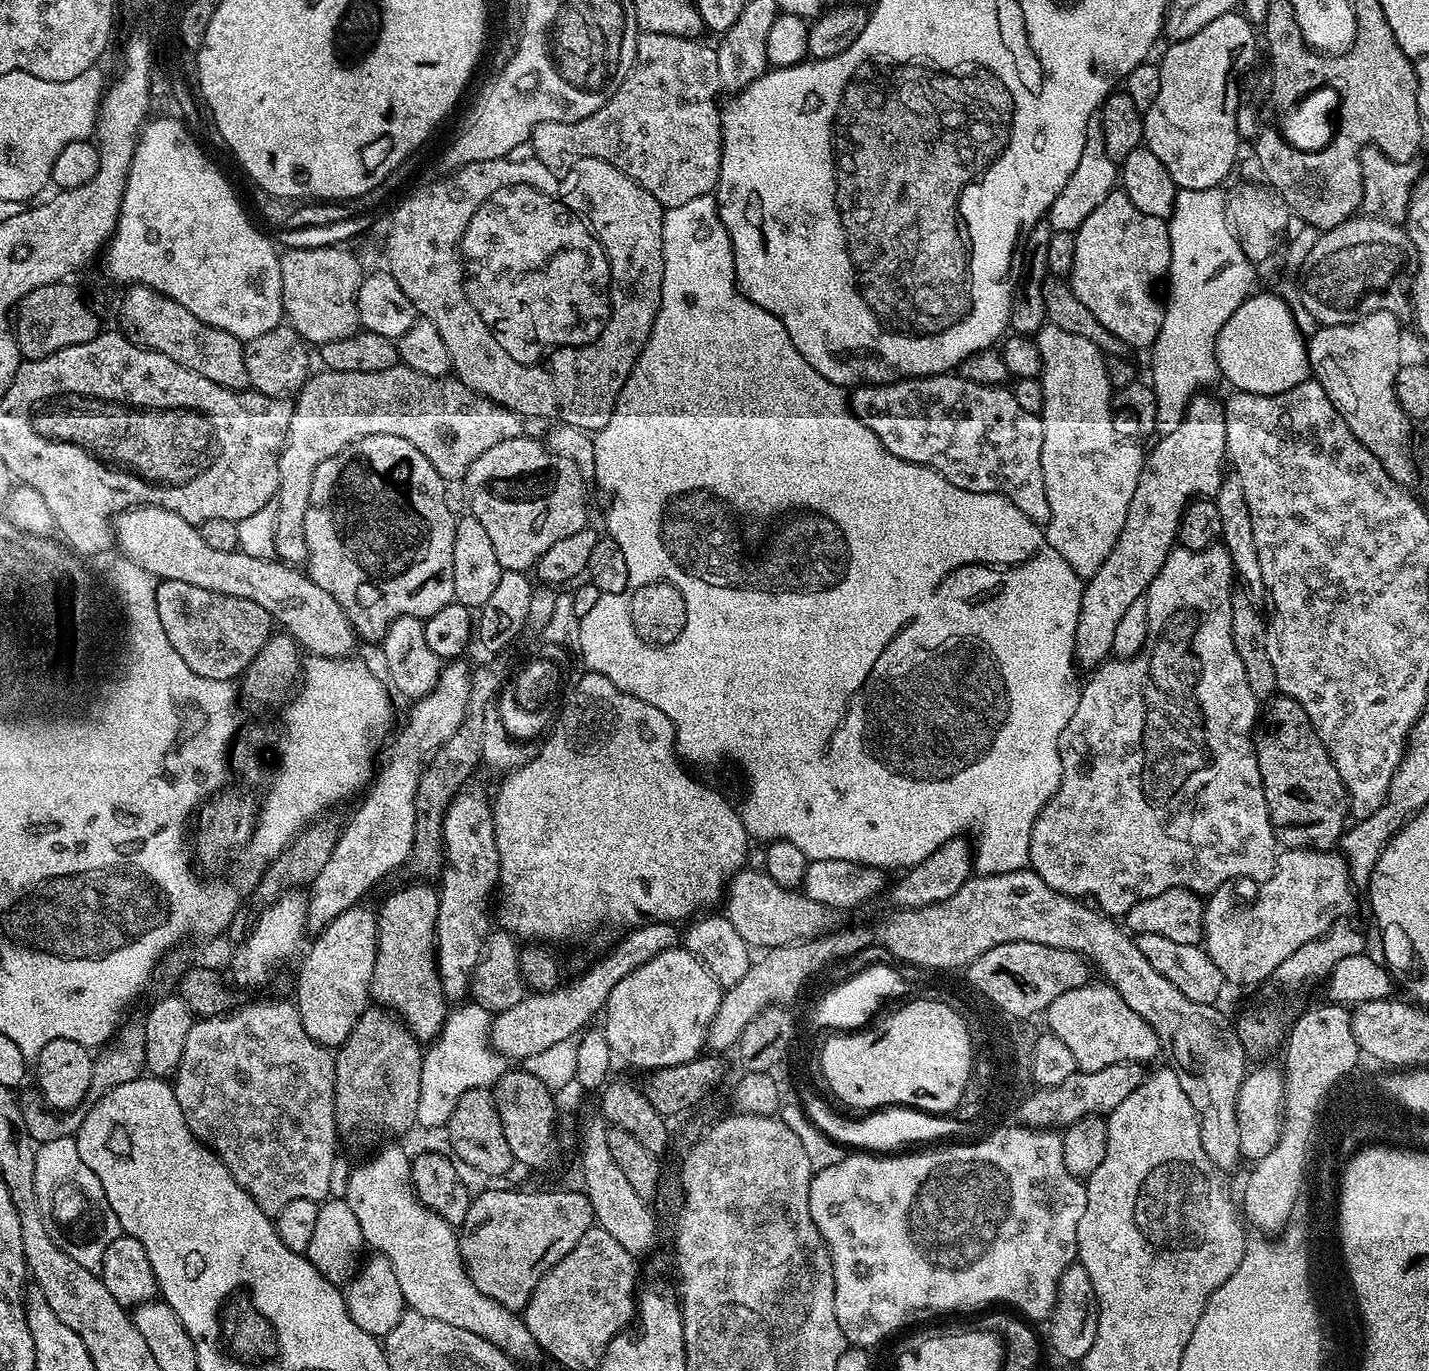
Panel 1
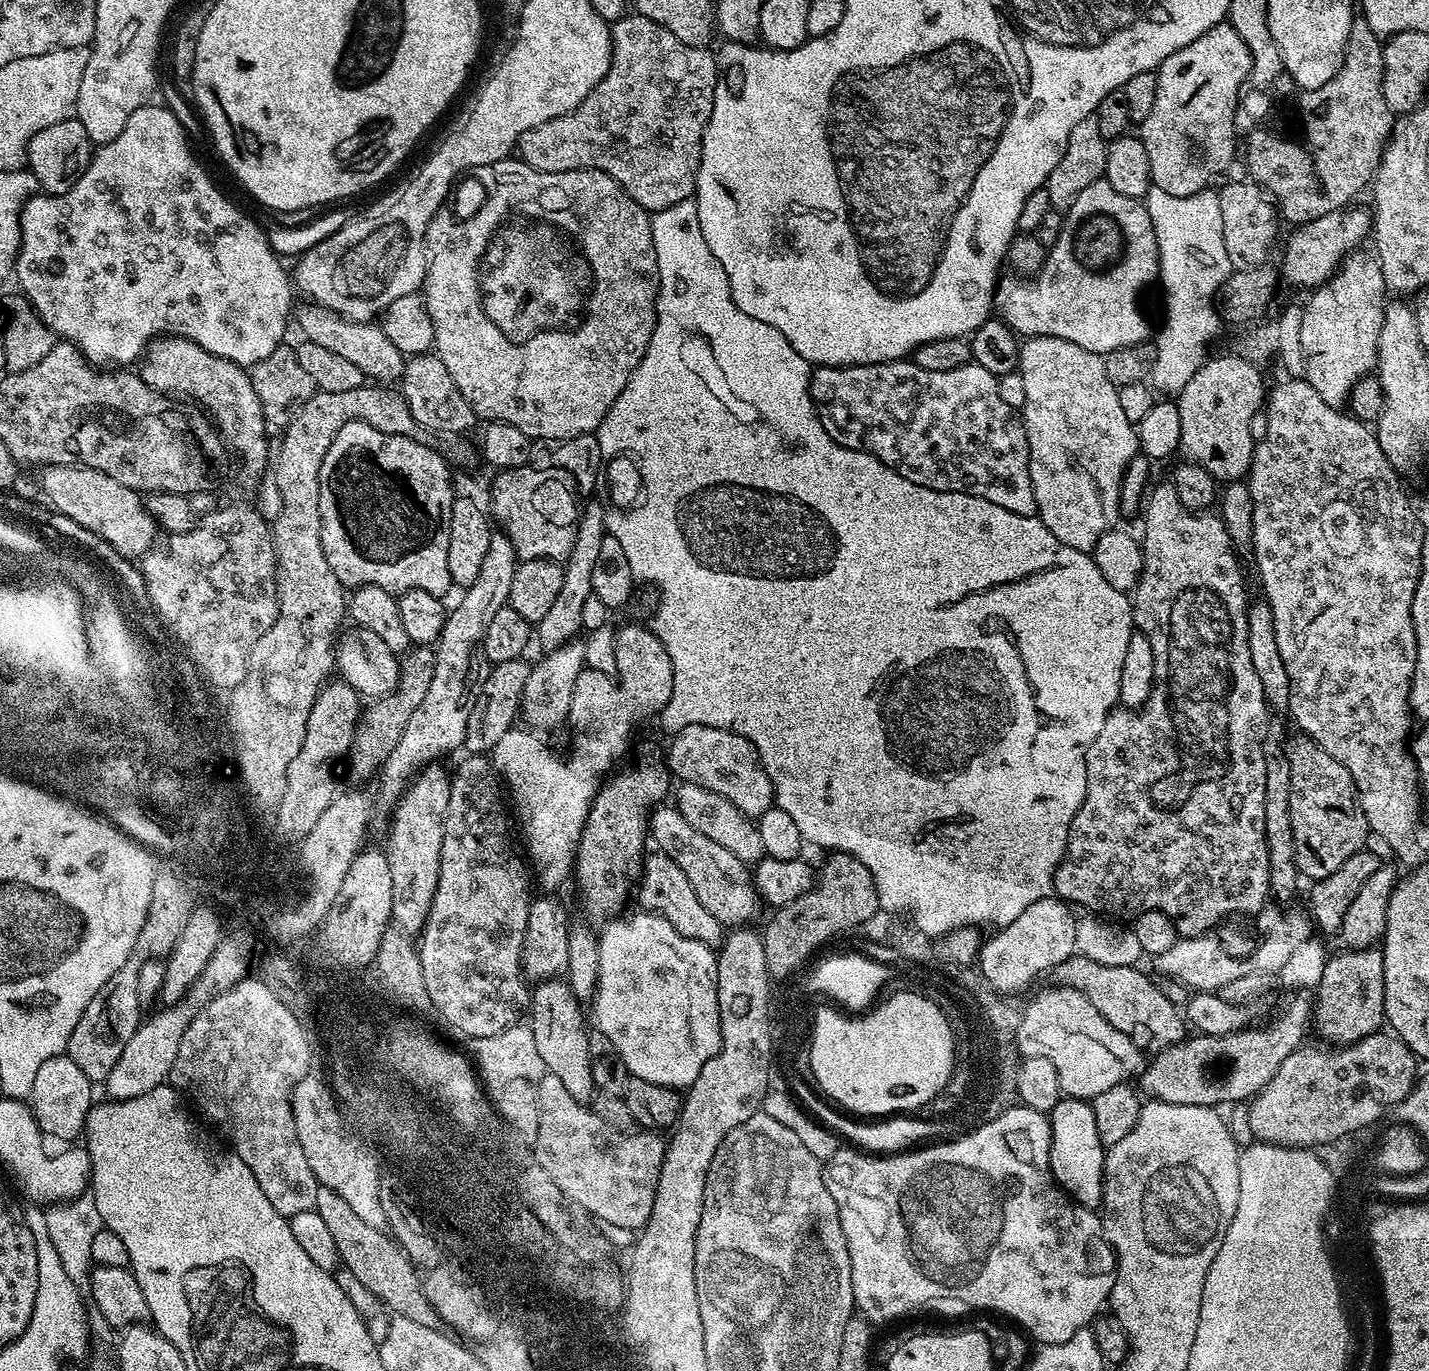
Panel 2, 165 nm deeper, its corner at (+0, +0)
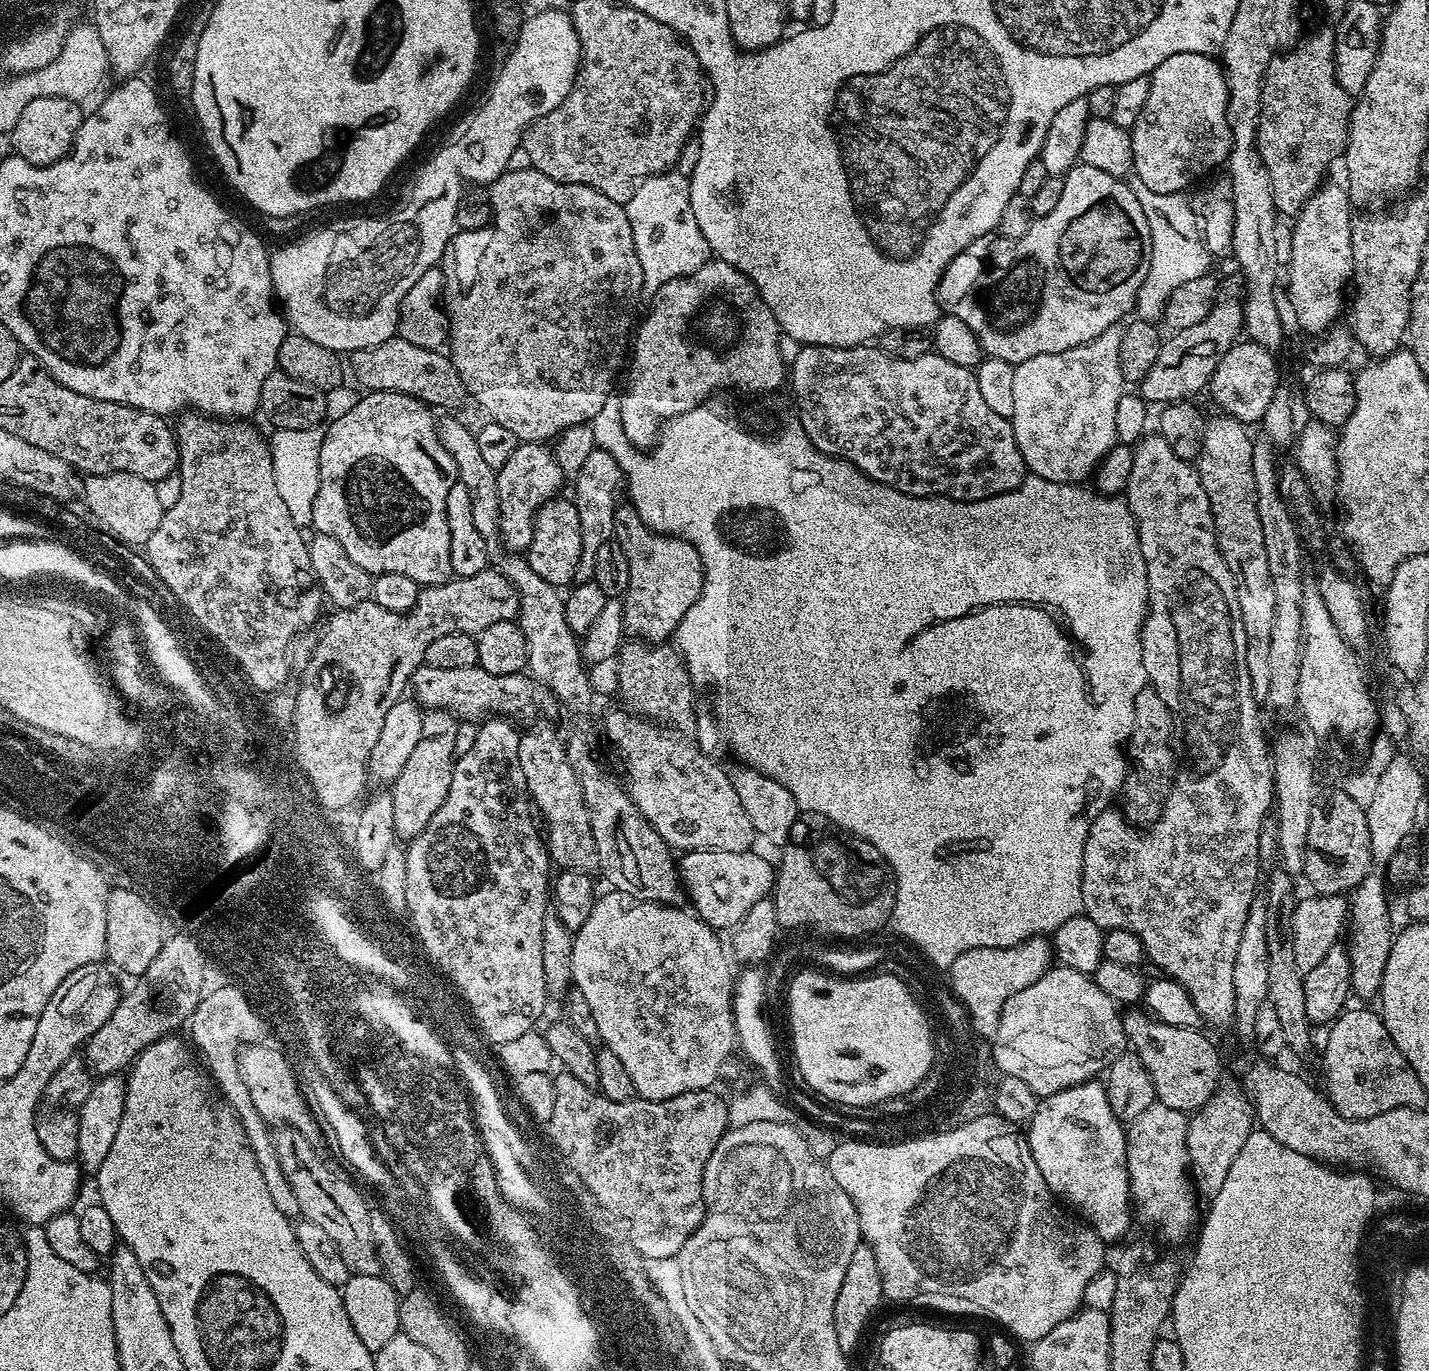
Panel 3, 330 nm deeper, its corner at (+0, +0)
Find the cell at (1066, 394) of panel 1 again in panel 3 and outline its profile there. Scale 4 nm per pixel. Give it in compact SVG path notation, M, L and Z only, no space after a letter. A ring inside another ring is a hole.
M1120 324L1110 326L1110 330L1106 330L1102 334L1098 334L1098 338L1094 338L1090 342L1086 342L1082 346L1074 346L1070 350L1062 350L1058 354L1038 354L1034 358L1026 358L1026 362L1015 365L1014 367L1014 414L1010 417L1012 421L1012 429L1014 430L1014 438L1018 438L1018 450L1022 450L1022 458L1024 459L1025 469L1033 476L1041 476L1050 482L1058 482L1059 484L1079 485L1084 479L1091 477L1096 469L1100 467L1100 463L1108 456L1110 449L1117 447L1116 431L1114 430L1114 417L1118 411L1118 398L1122 398L1122 394L1126 390L1126 383L1119 370L1118 350L1123 334L1123 327Z

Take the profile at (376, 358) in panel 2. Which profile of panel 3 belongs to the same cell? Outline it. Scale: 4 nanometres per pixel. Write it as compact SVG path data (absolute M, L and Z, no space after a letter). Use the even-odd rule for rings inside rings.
M393 338L373 348L351 353L350 360L351 375L352 372L356 375L355 383L368 392L406 394L436 410L456 410L452 408L466 400L462 378L458 378L458 370L454 370L451 359L443 351L422 350L422 346L413 346L410 342Z

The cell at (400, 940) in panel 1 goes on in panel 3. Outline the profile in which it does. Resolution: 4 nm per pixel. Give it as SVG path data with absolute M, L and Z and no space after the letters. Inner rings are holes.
M428 710L424 712L424 725L422 726L422 738L418 738L418 746L414 746L406 766L402 766L402 774L391 781L390 791L394 802L394 830L401 841L411 842L416 839L422 830L434 818L438 806L446 802L446 794L450 790L450 778L452 777L452 766L457 757L454 742L457 741L458 730L462 726L461 721L453 713L443 710Z

